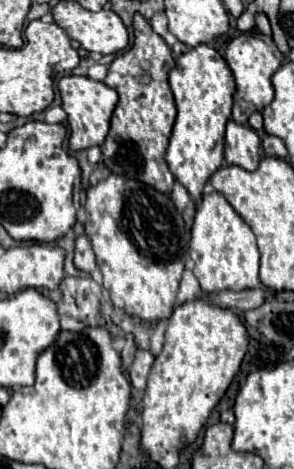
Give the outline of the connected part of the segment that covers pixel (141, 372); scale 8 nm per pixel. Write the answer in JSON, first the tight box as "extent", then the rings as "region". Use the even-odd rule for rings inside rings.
{"extent":[129,349,155,391],"region":[[[137,349],[135,361],[133,361],[131,371],[129,371],[129,379],[131,379],[131,385],[135,389],[143,391],[147,387],[147,379],[149,379],[149,371],[153,367],[153,361],[155,361],[155,357],[149,351]]]}

